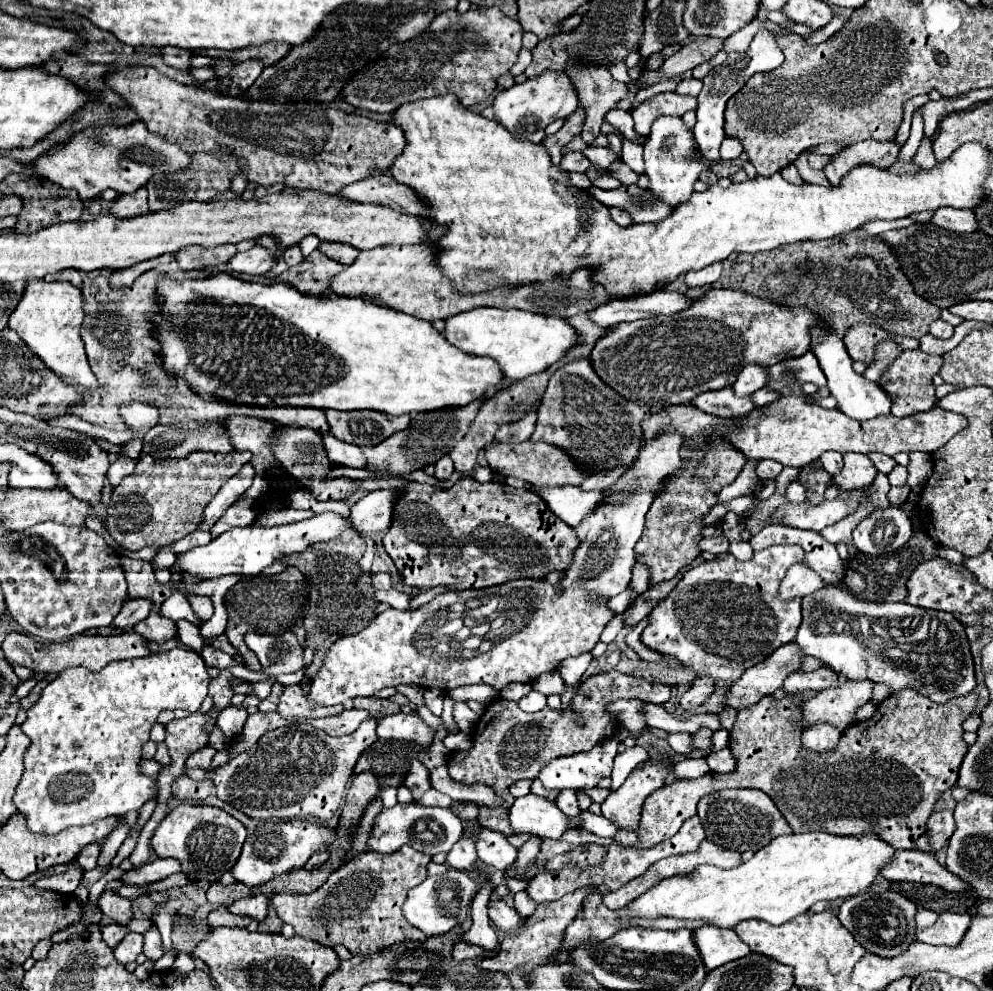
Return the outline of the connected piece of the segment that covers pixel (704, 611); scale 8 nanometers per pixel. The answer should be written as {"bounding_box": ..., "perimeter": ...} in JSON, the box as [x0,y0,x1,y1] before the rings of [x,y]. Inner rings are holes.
{"bounding_box":[641,545,805,685],"perimeter":[[[773,545],[769,549],[755,551],[749,561],[739,561],[727,551],[717,555],[713,561],[703,561],[701,565],[691,567],[685,571],[677,587],[647,615],[649,625],[641,633],[643,645],[665,657],[677,659],[683,667],[697,671],[697,677],[709,675],[721,685],[735,683],[745,669],[761,663],[777,647],[795,639],[797,627],[801,625],[801,599],[783,601],[777,591],[787,569],[801,561],[803,555],[805,553],[797,545]]]}

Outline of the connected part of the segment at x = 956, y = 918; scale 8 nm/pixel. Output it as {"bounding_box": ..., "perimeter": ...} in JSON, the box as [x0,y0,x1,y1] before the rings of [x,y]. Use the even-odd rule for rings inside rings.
{"bounding_box":[917,913,971,947],"perimeter":[[[941,913],[939,919],[917,933],[917,939],[929,945],[947,945],[947,947],[955,947],[957,943],[961,943],[965,929],[969,929],[971,923],[971,915],[969,913]]]}

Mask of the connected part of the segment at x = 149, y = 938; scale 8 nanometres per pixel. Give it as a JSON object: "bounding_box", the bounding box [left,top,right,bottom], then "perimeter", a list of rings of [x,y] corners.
{"bounding_box":[143,925,163,961],"perimeter":[[[157,925],[149,927],[145,931],[145,945],[143,945],[143,953],[147,955],[147,959],[151,961],[157,961],[161,955],[163,955],[163,947],[161,947],[161,935],[159,935],[159,929]]]}

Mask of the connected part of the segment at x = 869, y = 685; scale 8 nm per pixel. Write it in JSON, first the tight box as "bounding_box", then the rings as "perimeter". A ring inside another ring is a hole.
{"bounding_box":[801,679,873,731],"perimeter":[[[863,679],[861,683],[843,683],[839,687],[831,687],[819,691],[815,697],[803,703],[803,723],[801,727],[809,727],[813,723],[833,723],[841,731],[855,723],[855,709],[871,701],[873,695],[873,681]]]}

